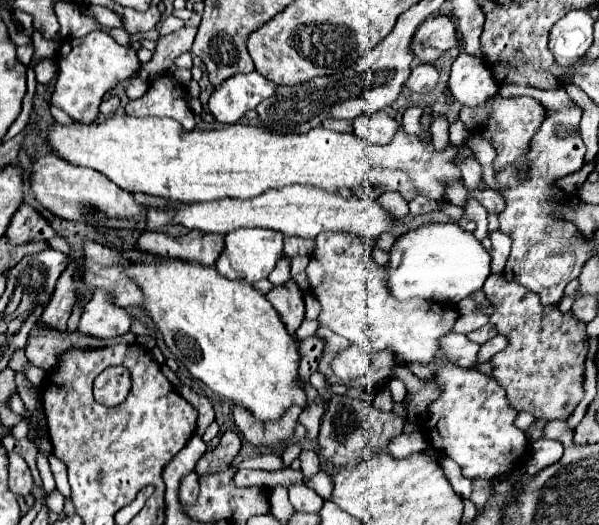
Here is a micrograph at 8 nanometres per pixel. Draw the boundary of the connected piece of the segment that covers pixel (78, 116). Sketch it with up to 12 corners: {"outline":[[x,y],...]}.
{"outline":[[106,32],[66,38],[52,104],[98,118],[102,96],[140,70]]}

